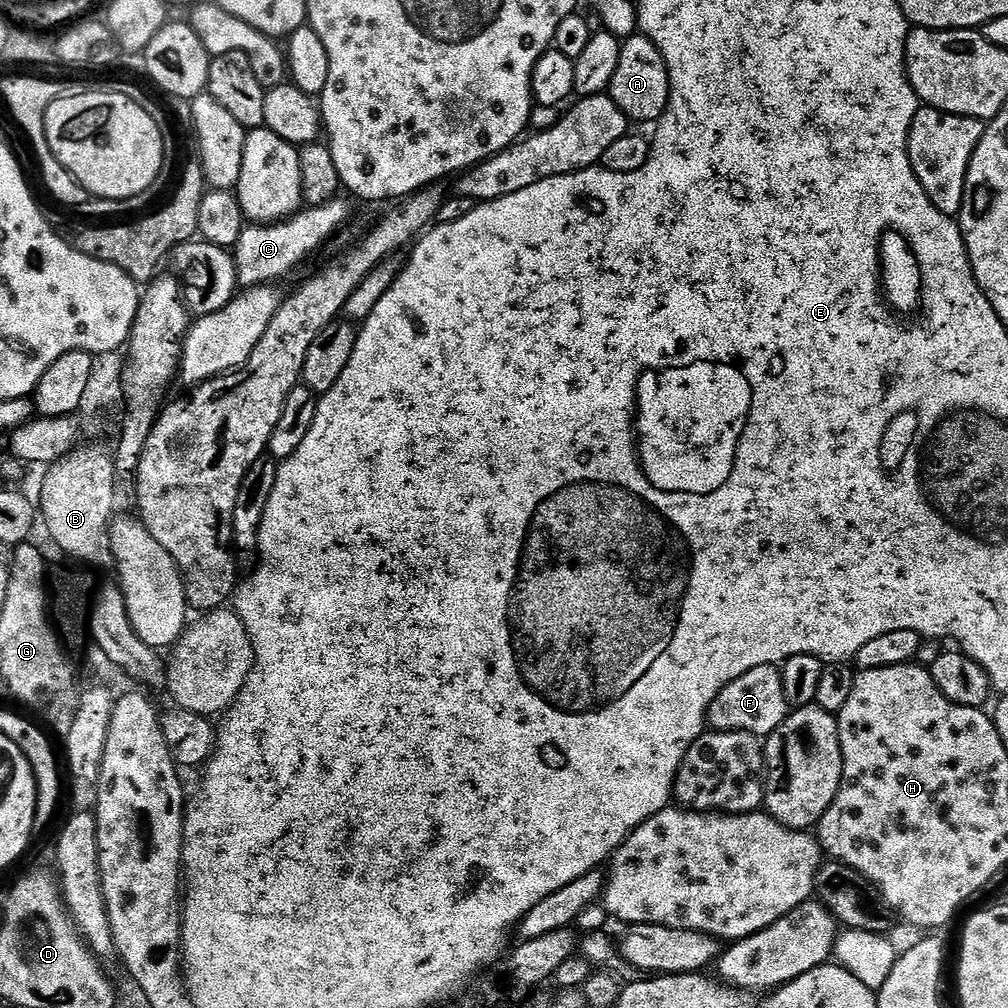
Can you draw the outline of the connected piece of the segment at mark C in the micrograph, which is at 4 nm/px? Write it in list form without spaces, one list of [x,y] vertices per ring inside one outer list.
[[[333,198],[325,204],[305,207],[295,216],[274,224],[249,223],[234,247],[237,285],[268,286],[276,282],[272,280],[290,275],[311,252],[318,251],[347,222],[352,208],[340,199]]]

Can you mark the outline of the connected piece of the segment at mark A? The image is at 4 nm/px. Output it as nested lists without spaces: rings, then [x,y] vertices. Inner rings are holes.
[[[635,34],[625,39],[620,45],[618,70],[614,70],[610,95],[629,121],[641,120],[644,124],[650,123],[649,125],[659,121],[668,109],[668,96],[671,92],[668,67],[656,43],[643,34]]]

